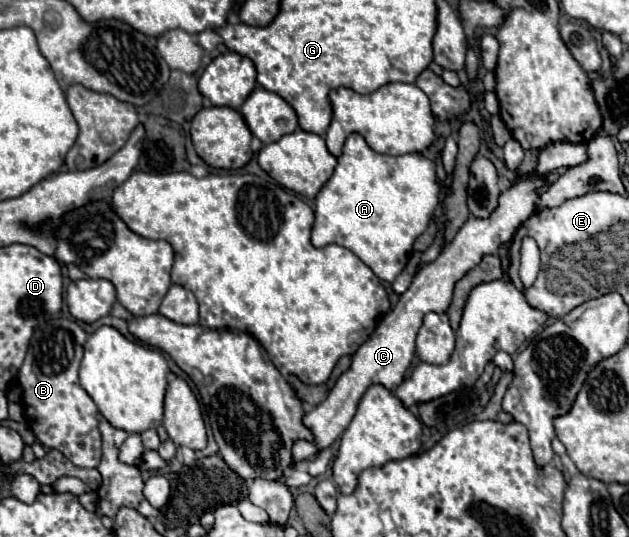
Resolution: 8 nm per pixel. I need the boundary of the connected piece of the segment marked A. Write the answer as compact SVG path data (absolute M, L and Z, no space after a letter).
M351 134L343 146L343 154L339 156L339 164L331 180L321 188L321 192L315 198L315 224L311 242L317 248L323 248L327 244L345 246L355 256L359 256L359 260L365 262L381 280L393 282L395 276L401 274L401 270L405 268L415 238L427 230L437 206L439 182L433 160L425 158L423 154L379 154L367 146L363 136Z

